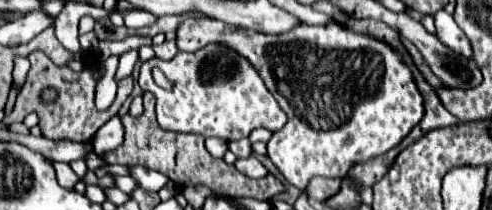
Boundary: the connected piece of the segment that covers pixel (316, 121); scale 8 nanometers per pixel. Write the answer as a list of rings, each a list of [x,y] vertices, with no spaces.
[[[189,16],[177,26],[179,50],[195,52],[209,42],[227,44],[251,60],[265,80],[265,86],[287,114],[289,120],[285,128],[273,134],[273,138],[267,142],[267,152],[285,180],[301,190],[317,174],[325,178],[345,178],[353,164],[367,162],[395,148],[423,118],[423,98],[415,86],[411,70],[403,64],[401,56],[387,44],[363,34],[355,34],[335,20],[325,26],[297,26],[279,36],[259,34],[255,30],[223,24],[221,20],[207,16]]]

